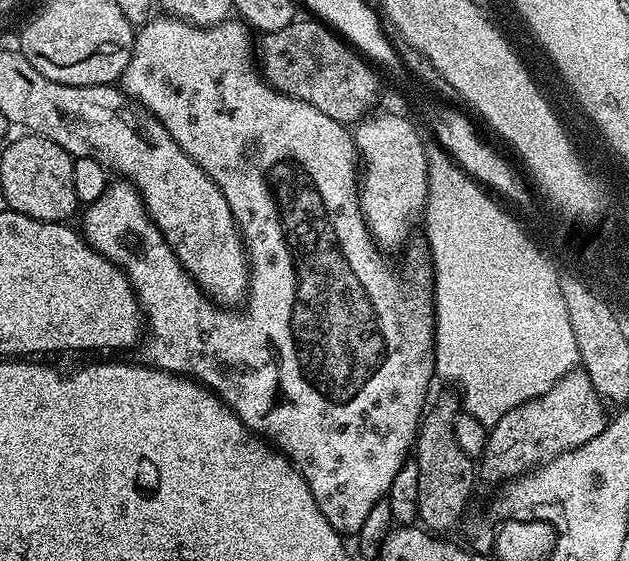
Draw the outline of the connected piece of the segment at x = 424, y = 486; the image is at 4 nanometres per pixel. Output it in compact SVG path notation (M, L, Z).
M446 394L436 405L425 411L419 421L412 449L417 462L419 485L417 502L419 523L431 533L444 534L454 527L464 512L466 502L476 485L476 468L473 459L464 454L454 438L454 420L460 411L459 399Z

